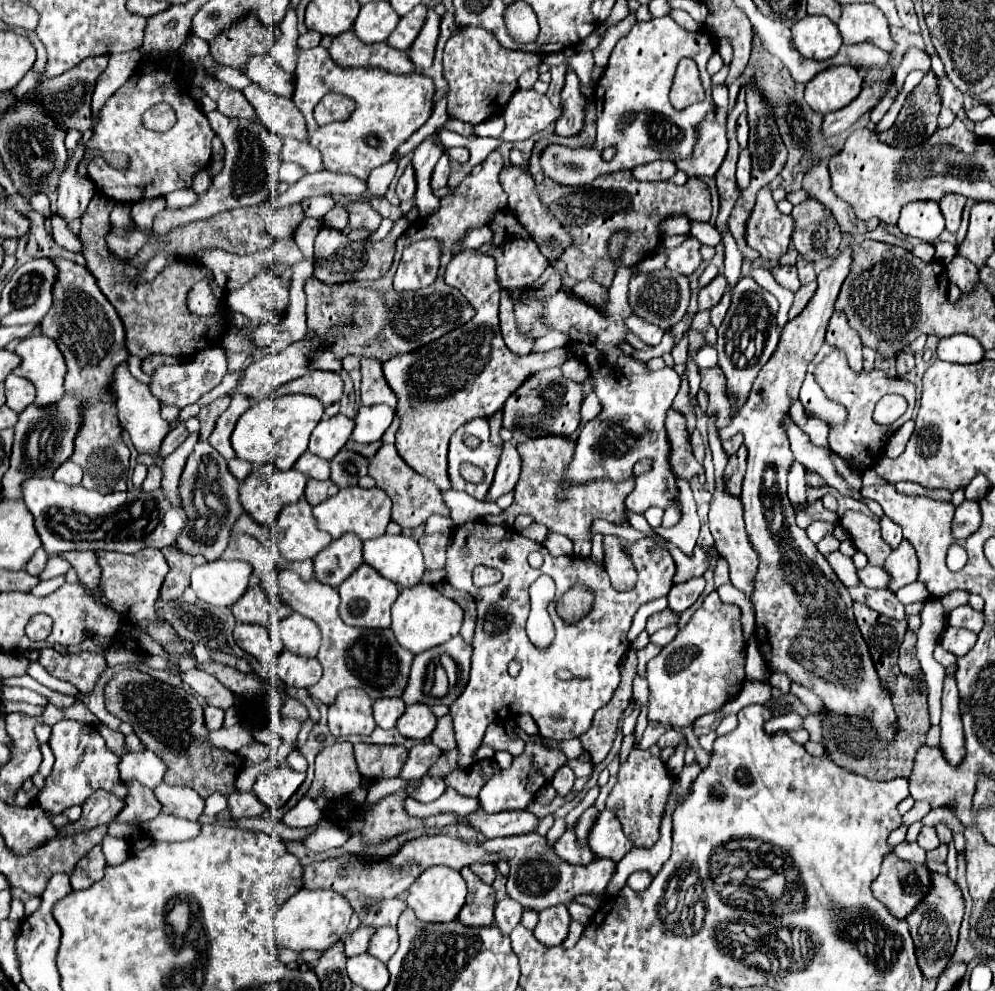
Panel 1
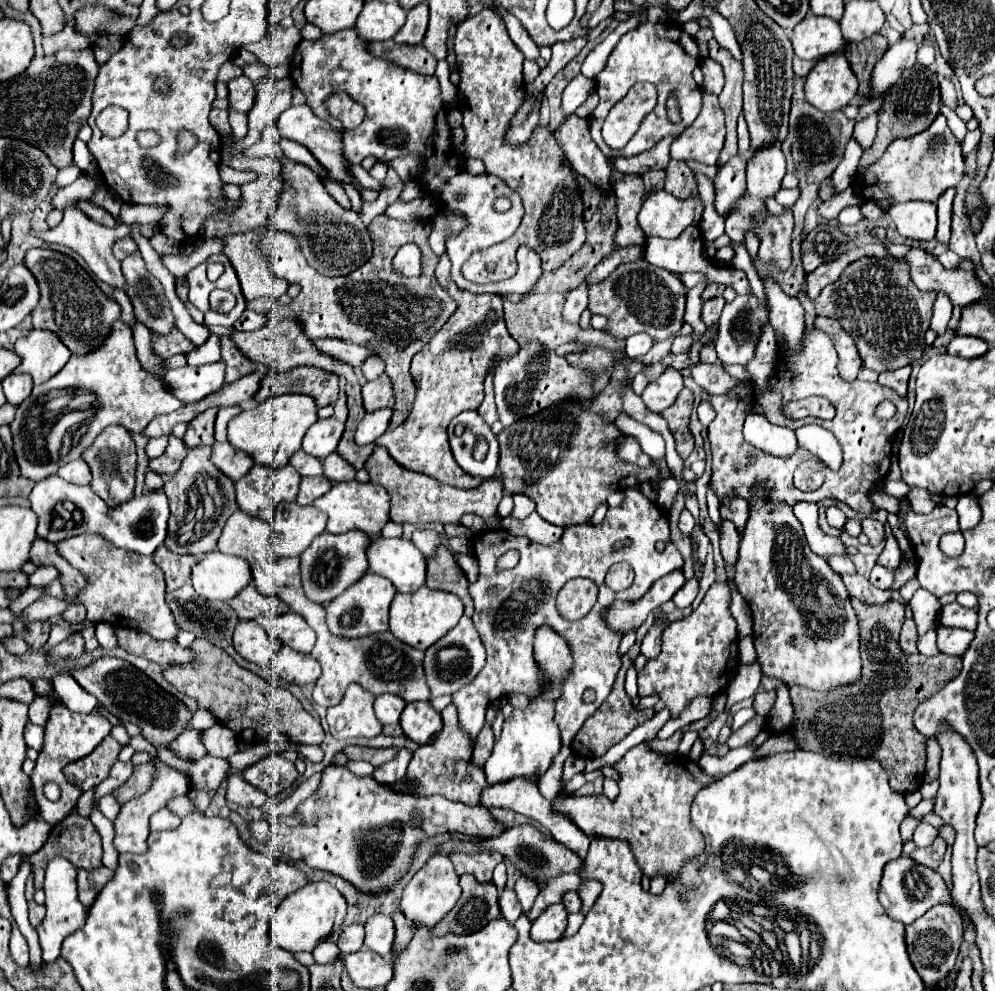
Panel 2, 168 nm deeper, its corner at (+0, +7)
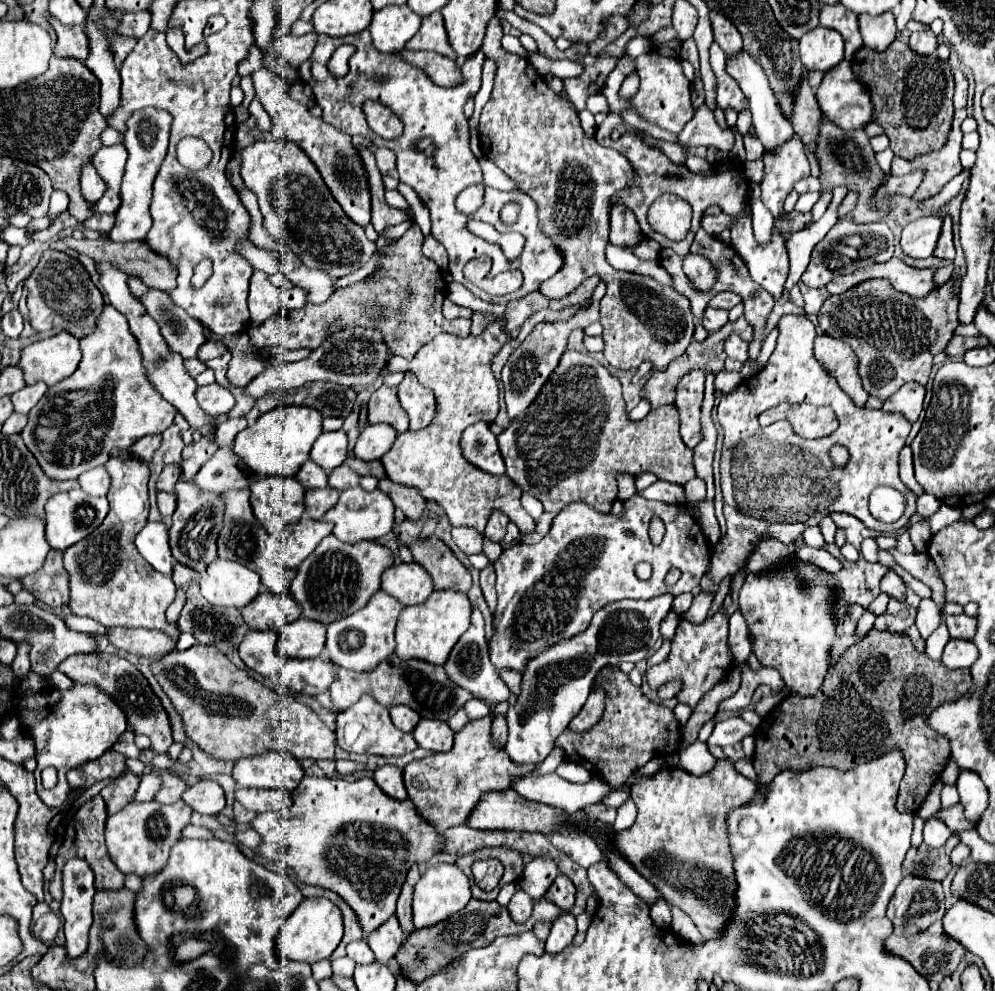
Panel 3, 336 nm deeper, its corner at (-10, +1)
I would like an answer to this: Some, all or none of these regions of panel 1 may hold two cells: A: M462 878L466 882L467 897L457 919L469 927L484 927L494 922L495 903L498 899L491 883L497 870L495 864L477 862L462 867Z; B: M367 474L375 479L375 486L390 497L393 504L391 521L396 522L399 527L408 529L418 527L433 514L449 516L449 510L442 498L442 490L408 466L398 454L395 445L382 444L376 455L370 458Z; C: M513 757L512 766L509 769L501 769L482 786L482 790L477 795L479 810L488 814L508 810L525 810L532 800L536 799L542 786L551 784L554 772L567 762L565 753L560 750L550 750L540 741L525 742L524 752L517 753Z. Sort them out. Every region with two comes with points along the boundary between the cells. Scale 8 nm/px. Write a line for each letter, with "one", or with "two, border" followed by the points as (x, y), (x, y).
A: two, border (470, 866), (469, 868), (480, 879), (490, 884)
B: one
C: one

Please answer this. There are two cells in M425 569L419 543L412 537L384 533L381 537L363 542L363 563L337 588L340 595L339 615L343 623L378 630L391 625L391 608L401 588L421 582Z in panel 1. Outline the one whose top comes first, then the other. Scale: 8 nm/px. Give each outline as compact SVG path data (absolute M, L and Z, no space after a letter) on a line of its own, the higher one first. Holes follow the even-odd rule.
M384 533L381 537L367 539L363 542L363 562L378 571L380 575L398 583L399 587L412 587L421 582L425 569L423 554L419 543L412 537L400 534Z
M365 562L348 576L337 588L340 595L339 615L343 623L355 627L370 628L378 630L389 628L391 625L391 608L400 594L401 587L398 583L386 579L378 571Z

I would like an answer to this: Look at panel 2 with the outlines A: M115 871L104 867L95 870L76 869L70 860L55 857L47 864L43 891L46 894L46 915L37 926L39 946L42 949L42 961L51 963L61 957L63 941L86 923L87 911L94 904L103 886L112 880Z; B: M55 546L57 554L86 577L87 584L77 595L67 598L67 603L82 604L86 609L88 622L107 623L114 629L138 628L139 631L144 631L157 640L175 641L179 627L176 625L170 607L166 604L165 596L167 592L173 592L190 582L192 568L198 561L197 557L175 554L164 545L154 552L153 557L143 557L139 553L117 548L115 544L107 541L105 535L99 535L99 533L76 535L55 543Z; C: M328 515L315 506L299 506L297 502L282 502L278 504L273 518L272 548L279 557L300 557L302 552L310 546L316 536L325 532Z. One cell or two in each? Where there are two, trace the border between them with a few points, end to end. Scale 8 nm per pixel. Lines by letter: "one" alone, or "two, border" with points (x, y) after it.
A: two, border (77, 869), (77, 897), (87, 910)
B: two, border (153, 557), (153, 561), (163, 572), (164, 588), (167, 591)
C: one

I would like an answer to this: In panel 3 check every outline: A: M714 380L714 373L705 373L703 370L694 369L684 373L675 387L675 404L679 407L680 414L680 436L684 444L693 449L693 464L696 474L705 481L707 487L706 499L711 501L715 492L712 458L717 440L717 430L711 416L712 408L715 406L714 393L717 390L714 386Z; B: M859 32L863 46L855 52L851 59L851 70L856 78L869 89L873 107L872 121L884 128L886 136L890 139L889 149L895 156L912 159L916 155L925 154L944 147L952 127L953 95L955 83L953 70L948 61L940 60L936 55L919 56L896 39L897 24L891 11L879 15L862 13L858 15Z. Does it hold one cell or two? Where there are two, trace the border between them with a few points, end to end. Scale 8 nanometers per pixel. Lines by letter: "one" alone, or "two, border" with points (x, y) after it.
A: two, border (705, 373), (704, 393), (700, 407), (700, 438), (693, 448)
B: two, border (895, 39), (880, 51), (866, 45), (863, 46)

